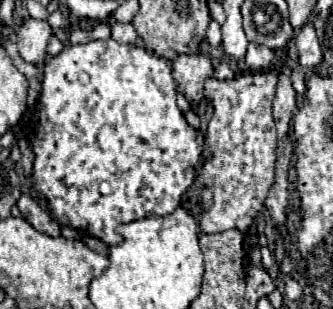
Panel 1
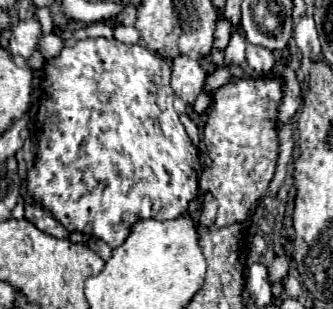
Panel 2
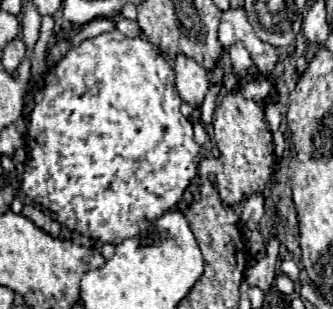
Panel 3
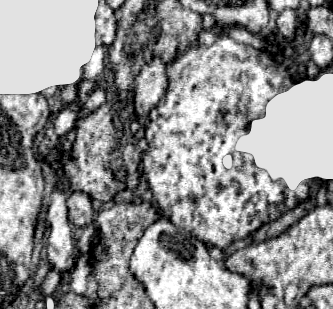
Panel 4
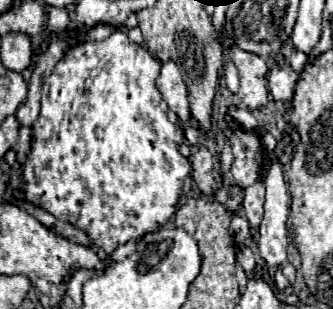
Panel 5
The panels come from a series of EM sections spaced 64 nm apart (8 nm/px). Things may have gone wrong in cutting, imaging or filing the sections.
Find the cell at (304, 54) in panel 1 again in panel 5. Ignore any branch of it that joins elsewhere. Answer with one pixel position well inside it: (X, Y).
(306, 33)

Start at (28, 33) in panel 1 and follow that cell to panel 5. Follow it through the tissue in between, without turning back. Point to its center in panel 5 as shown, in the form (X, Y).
(16, 49)

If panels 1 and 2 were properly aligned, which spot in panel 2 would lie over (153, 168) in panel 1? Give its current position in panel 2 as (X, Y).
(159, 166)

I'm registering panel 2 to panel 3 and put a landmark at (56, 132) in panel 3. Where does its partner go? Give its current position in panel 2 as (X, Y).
(63, 119)

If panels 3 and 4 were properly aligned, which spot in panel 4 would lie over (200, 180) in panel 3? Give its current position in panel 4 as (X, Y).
(136, 186)

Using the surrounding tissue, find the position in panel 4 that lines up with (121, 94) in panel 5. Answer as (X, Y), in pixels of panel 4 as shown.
(207, 104)

